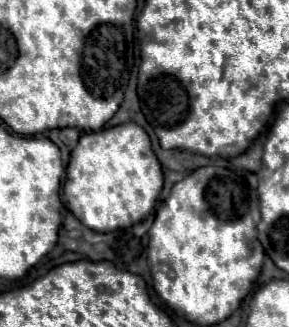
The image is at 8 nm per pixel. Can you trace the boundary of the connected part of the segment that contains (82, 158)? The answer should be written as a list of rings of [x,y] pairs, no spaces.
[[[123,123],[81,135],[67,165],[63,203],[85,227],[109,233],[143,221],[155,207],[161,189],[163,171],[151,149],[149,135],[137,123]]]

